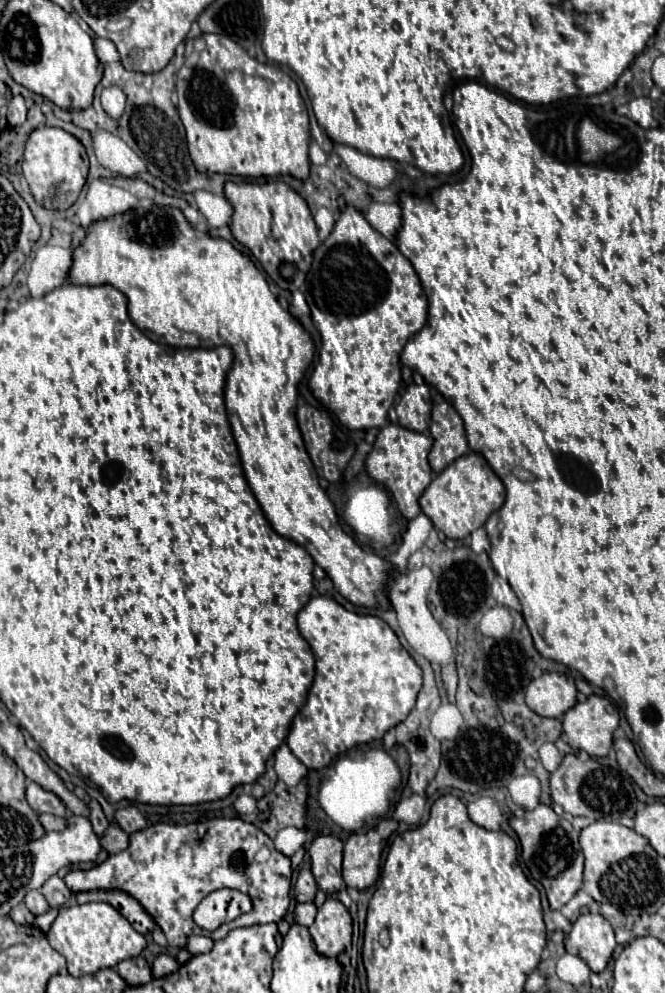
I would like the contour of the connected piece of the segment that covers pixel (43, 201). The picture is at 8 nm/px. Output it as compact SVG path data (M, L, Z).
M39 125L27 139L21 167L35 201L45 209L63 211L77 201L87 179L89 159L85 147L71 133L57 127Z

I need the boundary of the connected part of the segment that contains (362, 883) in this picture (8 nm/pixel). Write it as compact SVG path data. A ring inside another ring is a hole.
M381 819L375 829L369 829L367 833L353 833L343 847L343 879L347 887L355 887L359 891L371 887L379 877L379 865L381 865L381 851L389 839L389 835L397 829L395 819Z

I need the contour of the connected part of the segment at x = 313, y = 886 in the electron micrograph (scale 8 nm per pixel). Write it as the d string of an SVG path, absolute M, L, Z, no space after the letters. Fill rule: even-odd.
M301 869L295 881L295 887L293 887L295 899L299 903L309 903L315 899L315 893L317 893L317 883L315 883L311 869Z

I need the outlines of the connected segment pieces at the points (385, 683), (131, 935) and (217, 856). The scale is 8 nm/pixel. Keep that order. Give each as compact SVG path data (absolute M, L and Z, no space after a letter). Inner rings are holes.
M315 597L305 609L301 609L299 631L305 641L311 645L315 655L315 681L309 691L307 703L301 713L295 717L291 733L287 737L287 745L293 755L309 770L318 770L331 763L331 759L359 743L369 743L381 739L391 727L401 723L423 685L421 669L413 661L413 657L403 649L395 631L373 615L357 615L335 603L331 597Z
M85 903L65 907L53 921L47 939L51 947L67 959L67 969L73 977L115 967L123 959L141 955L141 951L145 949L145 937L137 933L131 923L109 903Z
M211 819L203 823L187 823L187 825L167 825L157 823L143 831L129 835L129 847L117 855L109 855L101 865L87 869L87 871L73 871L65 877L67 887L77 891L97 891L97 889L119 889L135 897L143 909L155 917L155 923L165 931L169 947L183 949L189 935L205 935L215 939L223 939L235 927L247 925L265 925L265 923L279 923L287 913L289 907L289 891L291 891L291 865L285 855L279 855L273 849L271 839L251 823L243 819ZM217 889L237 889L251 899L251 911L237 917L231 923L221 925L217 931L205 931L195 925L193 911L211 891Z

